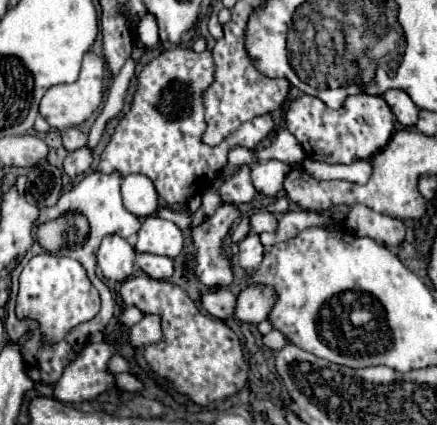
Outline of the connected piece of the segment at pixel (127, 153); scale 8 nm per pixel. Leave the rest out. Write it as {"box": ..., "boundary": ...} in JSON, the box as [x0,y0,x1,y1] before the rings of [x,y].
{"box":[98,46,274,206],"boundary":[[[178,46],[178,48],[164,50],[148,66],[144,66],[144,70],[138,74],[138,88],[136,88],[132,106],[130,106],[128,114],[124,114],[122,120],[118,122],[110,144],[102,152],[98,172],[102,172],[102,174],[118,172],[120,176],[144,174],[154,182],[156,194],[168,206],[186,204],[188,198],[194,196],[194,192],[202,194],[206,190],[206,184],[208,184],[208,174],[210,174],[210,186],[212,186],[212,182],[218,178],[218,172],[224,168],[228,152],[230,152],[232,146],[256,148],[274,128],[272,116],[262,114],[262,116],[256,116],[250,122],[244,122],[236,132],[232,132],[228,138],[224,138],[224,142],[220,142],[218,146],[214,146],[214,148],[204,146],[200,142],[200,134],[204,132],[204,106],[202,106],[200,98],[202,98],[202,92],[212,84],[212,78],[214,78],[214,66],[212,66],[212,54],[208,50],[196,54],[190,48]]]}

